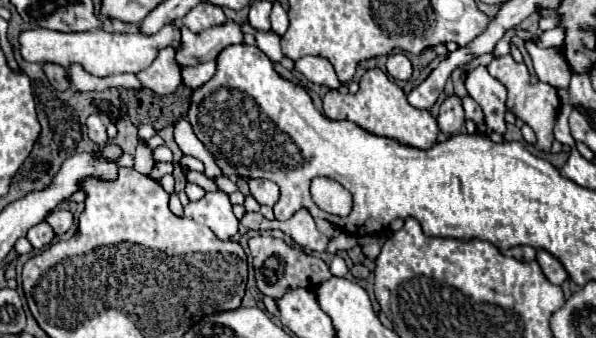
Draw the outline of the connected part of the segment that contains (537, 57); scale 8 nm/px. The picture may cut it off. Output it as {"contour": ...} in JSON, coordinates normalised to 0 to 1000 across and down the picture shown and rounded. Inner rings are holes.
{"contour":[[[883,118],[883,148],[893,172],[899,225],[930,260],[953,260],[960,207],[940,142],[903,142],[893,118]]]}

